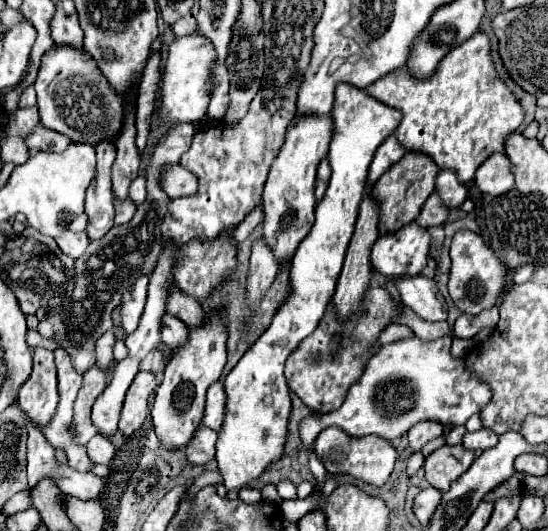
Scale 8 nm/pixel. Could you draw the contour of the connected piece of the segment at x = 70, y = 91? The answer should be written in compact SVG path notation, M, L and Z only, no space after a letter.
M53 46L51 50L47 50L41 58L37 80L33 86L37 92L37 108L39 108L41 124L45 128L69 136L71 142L85 142L85 144L95 144L101 138L105 138L105 134L115 134L115 136L119 134L121 118L123 118L121 96L117 96L111 86L107 90L105 76L97 70L93 58L85 50L81 54L77 54L77 50L69 50L63 46Z

